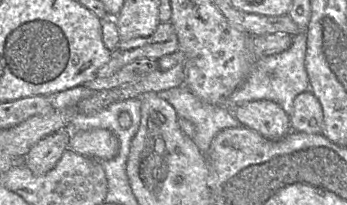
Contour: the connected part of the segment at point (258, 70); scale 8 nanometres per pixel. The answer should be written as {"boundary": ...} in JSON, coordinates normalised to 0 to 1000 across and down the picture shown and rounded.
{"boundary":[[[876,151],[841,176],[841,215],[824,249],[744,288],[723,327],[700,410],[634,522],[674,537],[720,493],[778,488],[804,507],[839,571],[850,473],[870,449],[890,444],[893,405],[879,337],[882,239],[885,200]]]}

